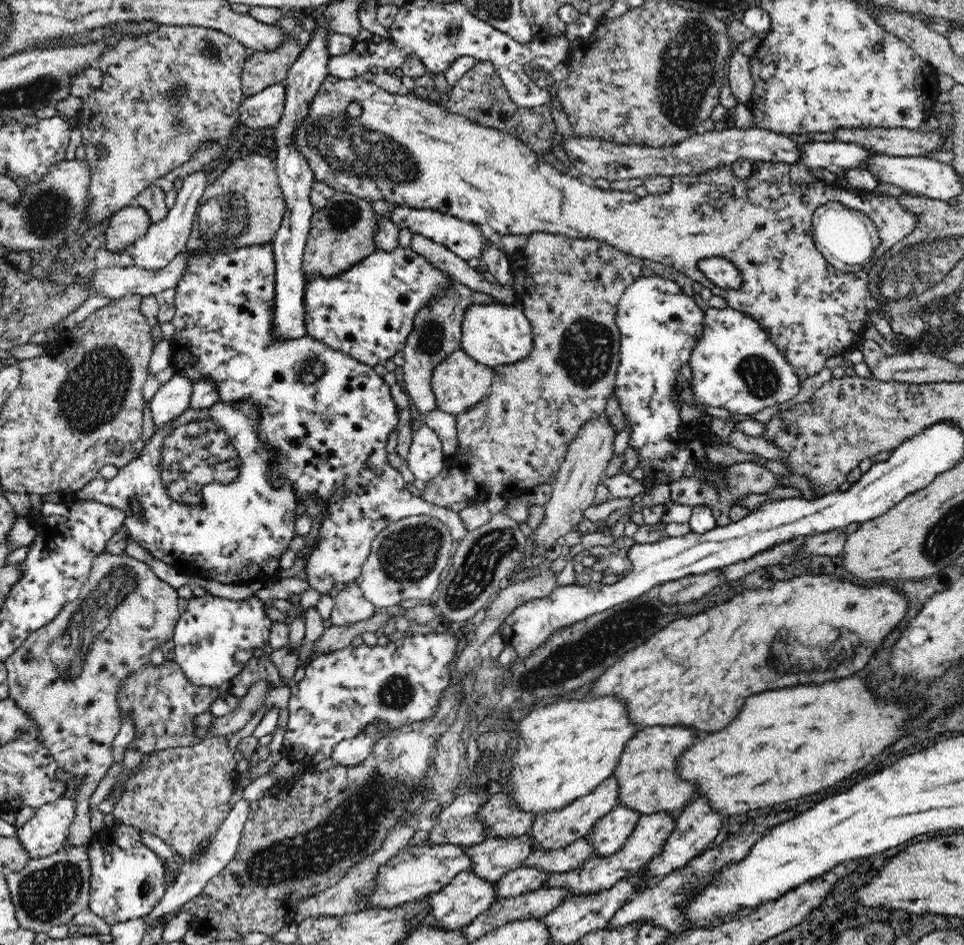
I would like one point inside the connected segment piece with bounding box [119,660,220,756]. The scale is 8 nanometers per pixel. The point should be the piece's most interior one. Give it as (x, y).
(164, 701)

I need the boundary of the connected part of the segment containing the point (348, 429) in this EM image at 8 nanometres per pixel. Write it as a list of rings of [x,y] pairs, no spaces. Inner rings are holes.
[[[264,243],[261,245],[250,245],[249,247],[232,248],[225,253],[206,253],[200,255],[200,258],[194,258],[190,262],[190,266],[186,268],[186,274],[182,276],[178,286],[175,288],[175,315],[174,326],[176,326],[174,337],[171,340],[171,366],[175,370],[175,374],[181,374],[187,376],[192,382],[196,383],[196,380],[209,376],[216,384],[219,390],[219,400],[226,403],[236,403],[239,400],[252,400],[260,407],[259,420],[259,437],[261,442],[266,444],[266,448],[270,450],[276,450],[280,456],[278,456],[278,466],[275,468],[277,476],[272,480],[270,488],[272,490],[280,489],[282,487],[282,480],[289,478],[289,482],[293,484],[297,498],[302,498],[306,494],[317,494],[317,498],[324,501],[326,506],[326,512],[322,527],[320,528],[320,534],[317,536],[318,543],[315,544],[315,550],[310,556],[307,566],[305,567],[308,573],[307,583],[314,590],[318,590],[322,595],[326,595],[334,584],[342,584],[346,582],[353,582],[355,578],[358,578],[364,561],[368,558],[371,551],[371,542],[374,537],[388,524],[396,522],[406,516],[416,516],[416,514],[427,514],[441,520],[447,529],[451,532],[454,540],[457,542],[466,538],[466,535],[470,532],[464,519],[460,517],[460,513],[452,511],[452,509],[446,509],[439,507],[420,497],[414,497],[406,486],[404,485],[404,479],[400,475],[400,471],[393,468],[388,463],[388,456],[386,455],[386,442],[388,442],[388,436],[390,432],[396,428],[398,424],[398,410],[396,410],[396,404],[390,395],[390,387],[382,377],[380,377],[370,365],[358,363],[350,357],[346,357],[346,353],[334,351],[334,349],[327,347],[324,343],[312,339],[308,335],[304,335],[302,338],[289,341],[278,341],[272,337],[272,316],[274,314],[274,292],[275,292],[275,261],[272,254],[272,246],[270,243]]]

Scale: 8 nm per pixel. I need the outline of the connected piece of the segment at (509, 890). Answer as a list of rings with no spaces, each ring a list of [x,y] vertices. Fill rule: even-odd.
[[[524,866],[511,870],[504,874],[500,880],[494,882],[494,900],[516,898],[530,894],[530,892],[536,892],[542,887],[542,882],[546,880],[548,875],[538,869]]]

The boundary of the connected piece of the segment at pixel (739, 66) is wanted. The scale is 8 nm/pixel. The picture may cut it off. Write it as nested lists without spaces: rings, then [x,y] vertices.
[[[733,51],[728,60],[728,86],[738,102],[748,102],[754,92],[755,82],[751,71],[751,57]]]

